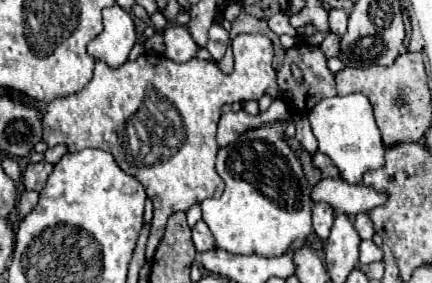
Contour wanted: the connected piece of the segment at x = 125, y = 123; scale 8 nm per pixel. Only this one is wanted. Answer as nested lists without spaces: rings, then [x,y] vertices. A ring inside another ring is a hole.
[[[238,35],[232,41],[234,51],[234,71],[224,75],[216,61],[200,61],[190,59],[186,63],[168,61],[156,53],[144,53],[136,61],[126,61],[122,67],[108,67],[104,61],[96,61],[94,79],[78,93],[58,97],[48,103],[44,113],[44,141],[48,147],[54,145],[68,145],[70,151],[80,151],[86,147],[108,149],[118,165],[126,171],[136,175],[136,179],[146,187],[154,203],[154,219],[150,229],[150,239],[146,247],[146,257],[152,259],[154,251],[166,231],[166,221],[170,215],[178,211],[188,211],[192,205],[202,203],[208,197],[220,197],[224,191],[224,181],[216,173],[216,123],[222,113],[224,103],[232,101],[258,101],[262,95],[278,95],[276,71],[272,67],[272,41],[264,35]]]

